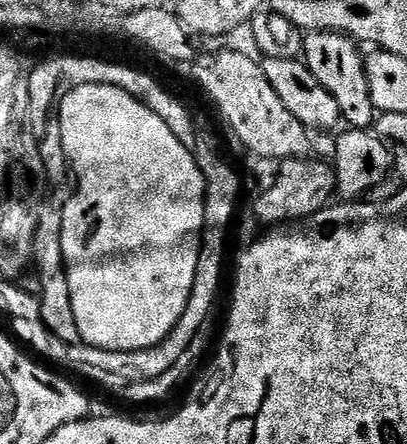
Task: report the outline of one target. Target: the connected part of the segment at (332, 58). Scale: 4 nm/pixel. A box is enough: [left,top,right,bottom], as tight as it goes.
[304,33,376,129]

